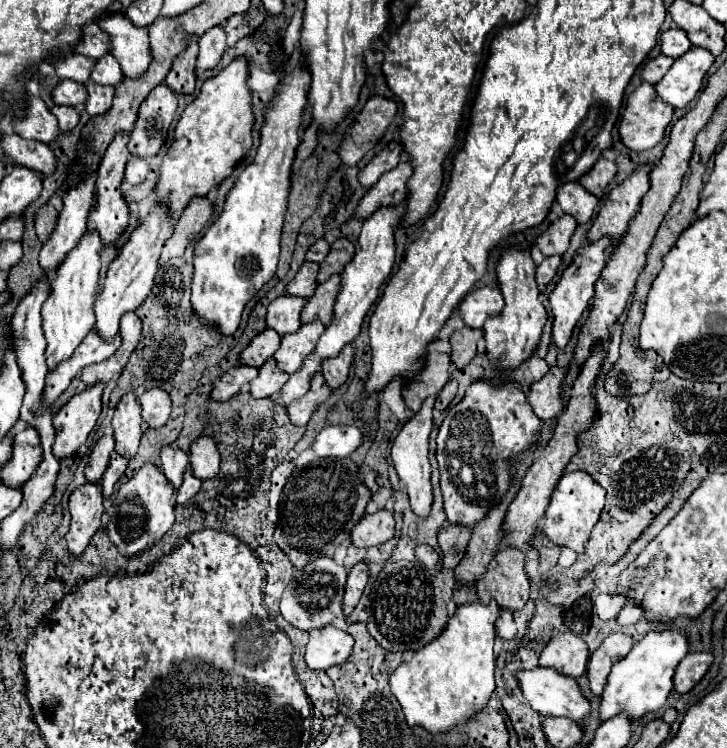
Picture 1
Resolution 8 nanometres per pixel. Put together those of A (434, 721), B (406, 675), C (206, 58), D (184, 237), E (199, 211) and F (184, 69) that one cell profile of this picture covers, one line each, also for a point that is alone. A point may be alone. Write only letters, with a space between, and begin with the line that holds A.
A B
C
D E
F

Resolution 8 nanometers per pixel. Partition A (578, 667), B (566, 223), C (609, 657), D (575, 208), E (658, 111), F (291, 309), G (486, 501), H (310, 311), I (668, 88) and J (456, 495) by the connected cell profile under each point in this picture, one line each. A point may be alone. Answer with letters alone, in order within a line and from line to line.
A
B
C
D
E
F
G J
H
I

